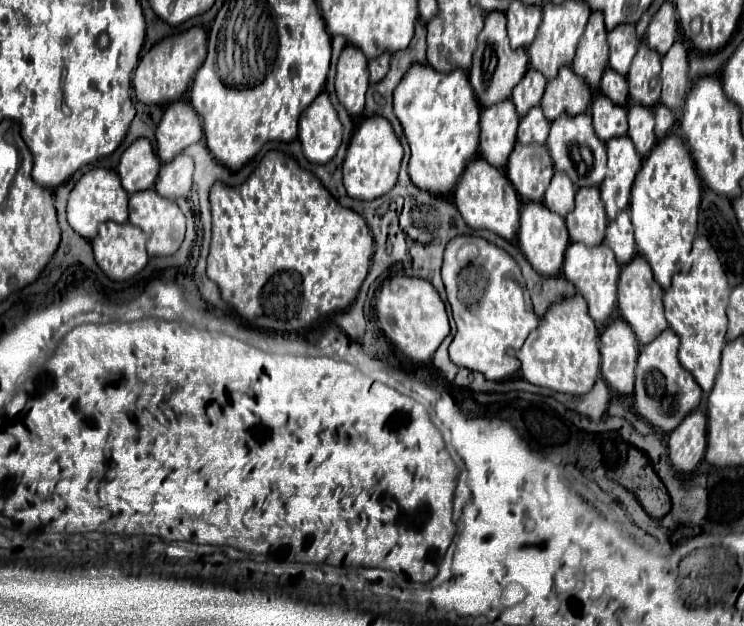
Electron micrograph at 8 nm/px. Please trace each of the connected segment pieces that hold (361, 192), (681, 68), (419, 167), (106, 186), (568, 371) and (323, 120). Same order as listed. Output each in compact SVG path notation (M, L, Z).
M384 116L364 118L352 134L344 160L344 188L348 196L360 200L374 200L390 192L398 180L402 162L402 144L392 130L392 124Z
M676 40L674 46L662 56L662 104L670 110L678 110L688 92L688 50Z
M412 64L394 90L394 114L412 150L408 164L410 180L422 190L448 196L466 162L478 156L480 106L474 98L468 74L462 68L436 72L428 64Z
M94 168L86 172L76 186L72 188L66 204L66 214L68 214L68 224L72 226L74 232L80 236L92 240L94 234L98 232L100 222L126 222L128 220L128 194L122 190L118 182L118 174L106 168Z
M574 294L552 302L540 326L526 338L518 358L522 362L520 372L530 384L576 396L586 394L600 376L598 328L586 310L586 300Z
M320 92L302 112L298 138L306 160L312 164L326 164L336 154L342 142L342 124L326 92Z

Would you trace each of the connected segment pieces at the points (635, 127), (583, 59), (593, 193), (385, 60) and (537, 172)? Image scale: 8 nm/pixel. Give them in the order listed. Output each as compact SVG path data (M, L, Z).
M638 104L628 106L628 132L626 132L626 136L632 138L638 154L646 156L656 144L654 112L650 108L638 106Z
M590 14L586 30L576 46L572 70L578 76L582 76L592 90L596 90L606 66L608 66L606 26L602 26L602 14Z
M582 186L582 190L576 192L576 204L566 216L566 226L572 242L582 242L586 246L598 246L604 242L608 218L602 210L598 186Z
M382 52L378 58L368 60L368 72L370 72L370 80L378 82L384 78L384 74L388 72L388 64L390 64L390 52Z
M516 142L506 164L506 176L524 200L536 200L536 202L542 200L542 194L552 174L554 174L552 158L544 146L532 150Z

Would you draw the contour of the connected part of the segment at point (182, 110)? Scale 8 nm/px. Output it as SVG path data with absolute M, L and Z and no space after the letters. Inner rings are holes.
M186 100L172 102L156 130L158 156L162 162L176 158L186 146L202 140L202 120Z

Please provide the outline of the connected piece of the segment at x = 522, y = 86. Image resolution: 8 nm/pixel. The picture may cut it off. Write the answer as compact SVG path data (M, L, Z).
M528 66L524 78L518 82L518 86L512 92L512 102L514 102L514 106L516 106L520 116L524 116L532 106L540 104L540 98L544 94L546 82L548 80L542 78L542 74L538 74L538 70Z

